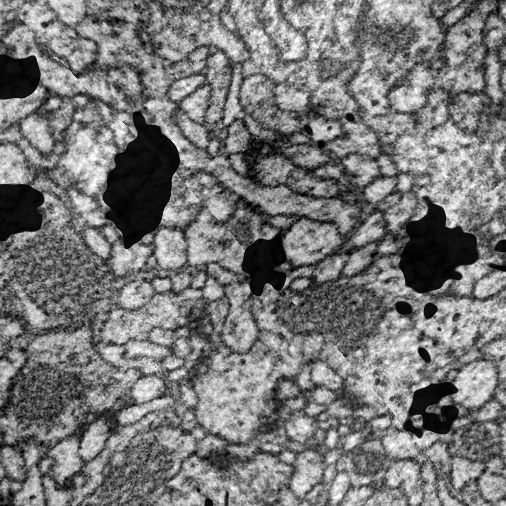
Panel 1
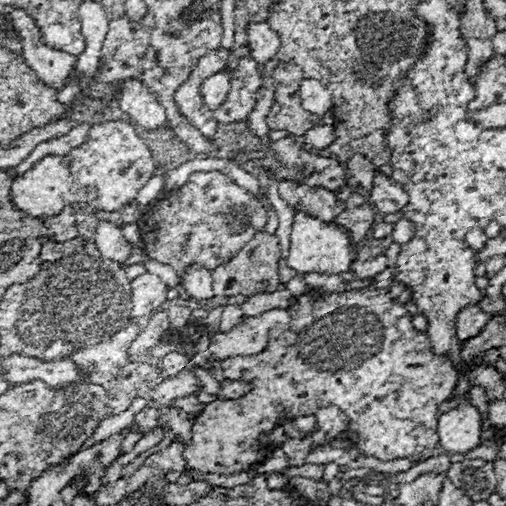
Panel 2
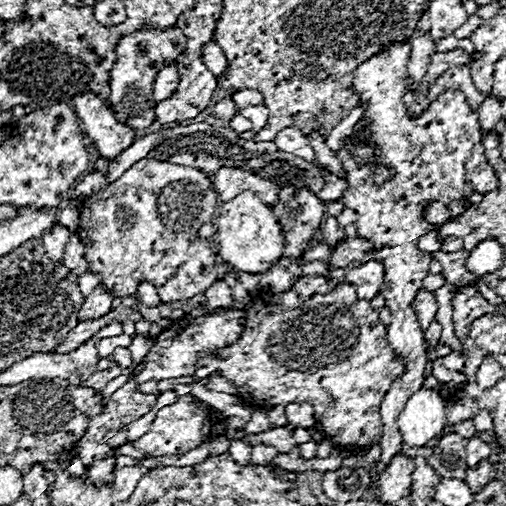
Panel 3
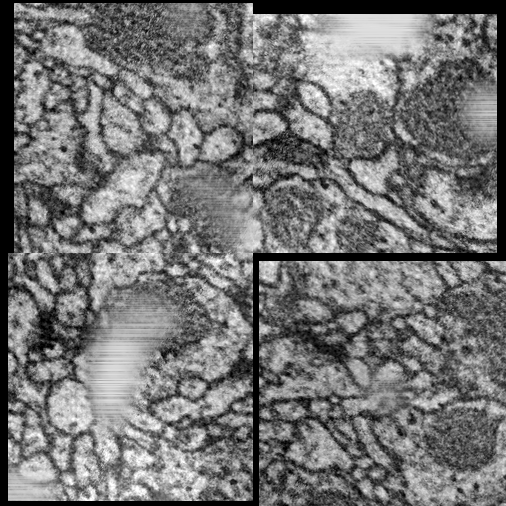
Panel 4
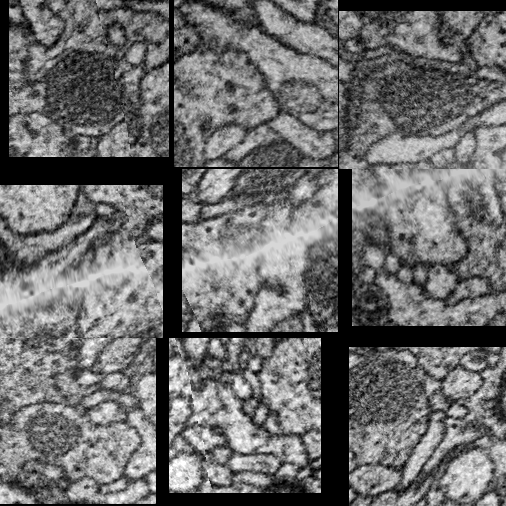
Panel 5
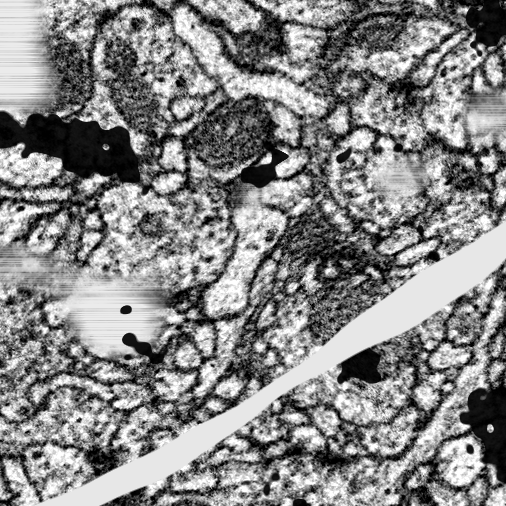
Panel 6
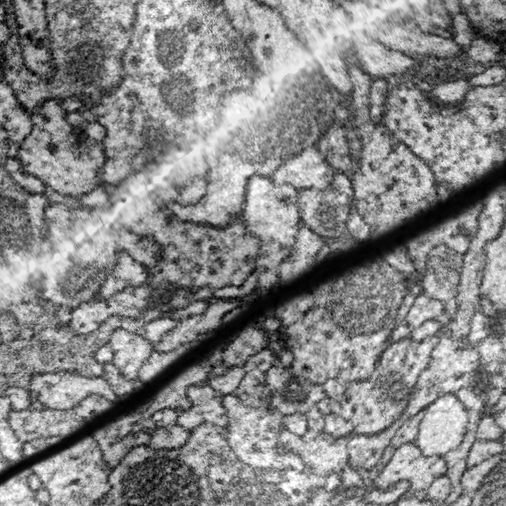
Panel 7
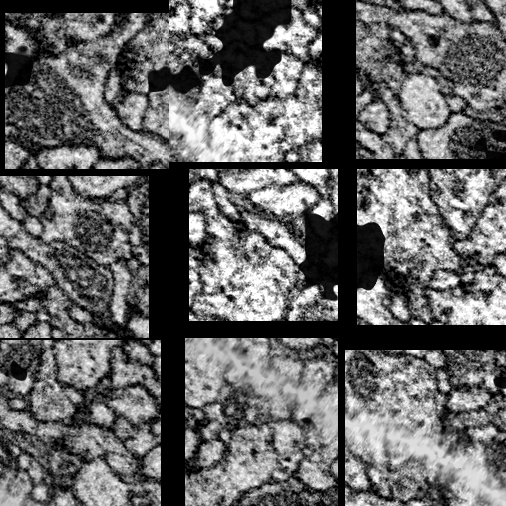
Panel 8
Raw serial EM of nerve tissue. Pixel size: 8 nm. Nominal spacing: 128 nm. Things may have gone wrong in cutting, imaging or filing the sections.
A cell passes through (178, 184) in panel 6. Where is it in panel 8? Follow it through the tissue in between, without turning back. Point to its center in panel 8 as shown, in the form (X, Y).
(138, 351)

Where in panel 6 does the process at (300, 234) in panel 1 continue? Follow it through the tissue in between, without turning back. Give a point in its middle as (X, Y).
(259, 229)

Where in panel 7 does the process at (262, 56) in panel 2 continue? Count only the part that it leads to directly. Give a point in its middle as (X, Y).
(334, 147)

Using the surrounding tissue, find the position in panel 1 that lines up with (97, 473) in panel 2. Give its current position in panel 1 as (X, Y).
(110, 439)

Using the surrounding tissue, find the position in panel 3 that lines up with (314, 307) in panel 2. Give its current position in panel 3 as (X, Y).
(268, 307)

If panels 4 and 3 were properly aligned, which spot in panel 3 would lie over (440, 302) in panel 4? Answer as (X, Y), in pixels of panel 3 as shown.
(80, 286)

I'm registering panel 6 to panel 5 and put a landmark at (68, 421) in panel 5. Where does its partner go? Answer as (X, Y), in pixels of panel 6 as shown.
(76, 404)

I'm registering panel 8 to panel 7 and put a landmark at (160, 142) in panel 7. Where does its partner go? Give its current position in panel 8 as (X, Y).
(388, 286)

